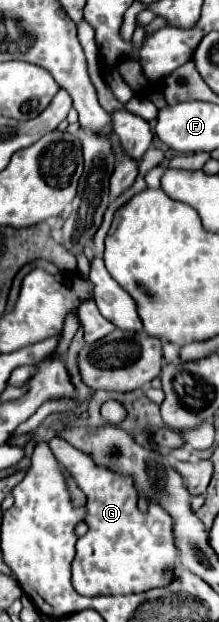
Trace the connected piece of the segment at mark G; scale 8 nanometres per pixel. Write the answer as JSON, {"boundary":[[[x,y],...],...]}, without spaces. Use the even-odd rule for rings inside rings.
{"boundary":[[[55,435],[49,445],[57,461],[73,475],[79,489],[87,495],[85,523],[89,531],[77,541],[77,553],[71,563],[75,591],[85,597],[127,595],[157,589],[173,581],[177,545],[169,513],[153,499],[147,499],[147,509],[141,511],[141,495],[133,479],[97,465],[87,453],[81,453],[65,439]]]}

